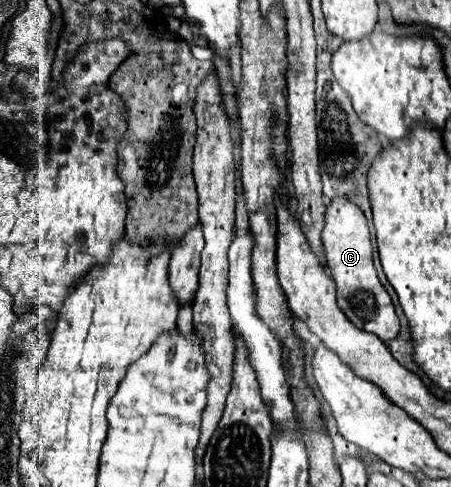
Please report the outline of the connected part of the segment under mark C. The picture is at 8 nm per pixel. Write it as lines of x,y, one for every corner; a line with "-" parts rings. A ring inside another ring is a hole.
333,199
325,213
323,245
327,255
329,273
337,285
337,303
353,325
363,331
375,333
383,341
393,341
399,335
399,319
391,303
389,293
381,285
373,267
373,249
369,239
369,227
363,211
347,199

